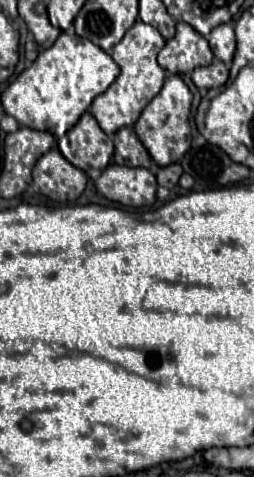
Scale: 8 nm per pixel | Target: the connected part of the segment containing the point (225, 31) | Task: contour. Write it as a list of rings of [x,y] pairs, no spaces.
[[[230,22],[212,28],[206,40],[218,60],[222,60],[224,64],[232,62],[234,52],[236,52],[236,36],[234,36],[234,26]]]

